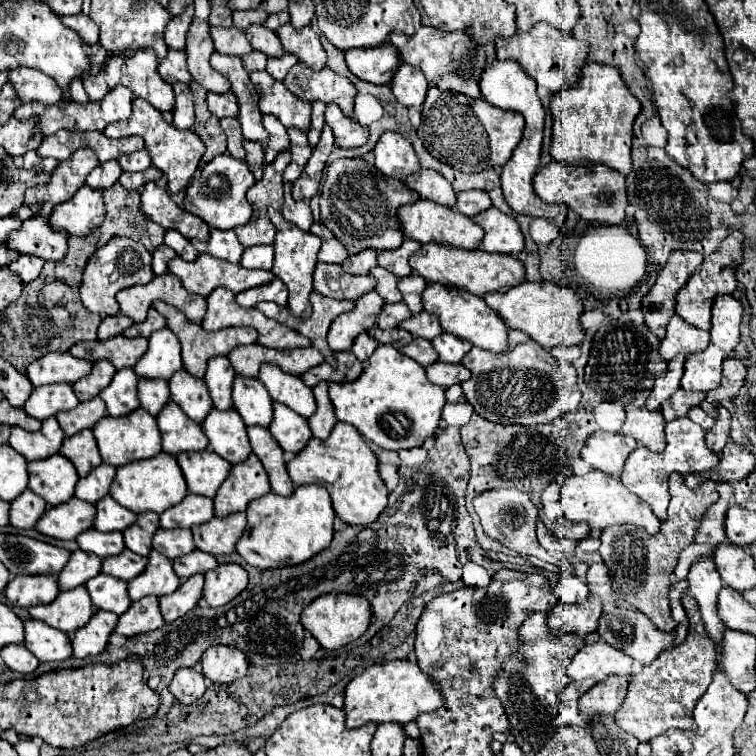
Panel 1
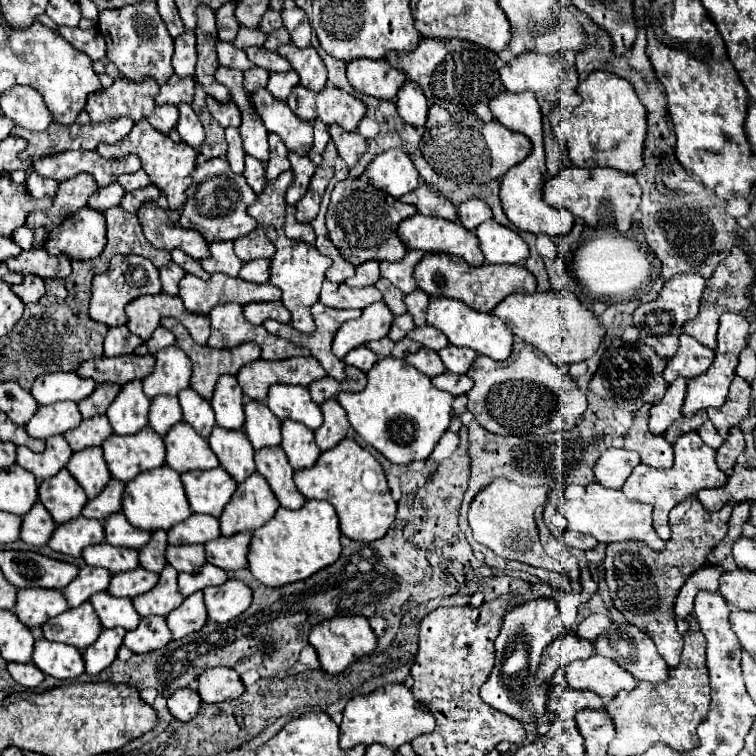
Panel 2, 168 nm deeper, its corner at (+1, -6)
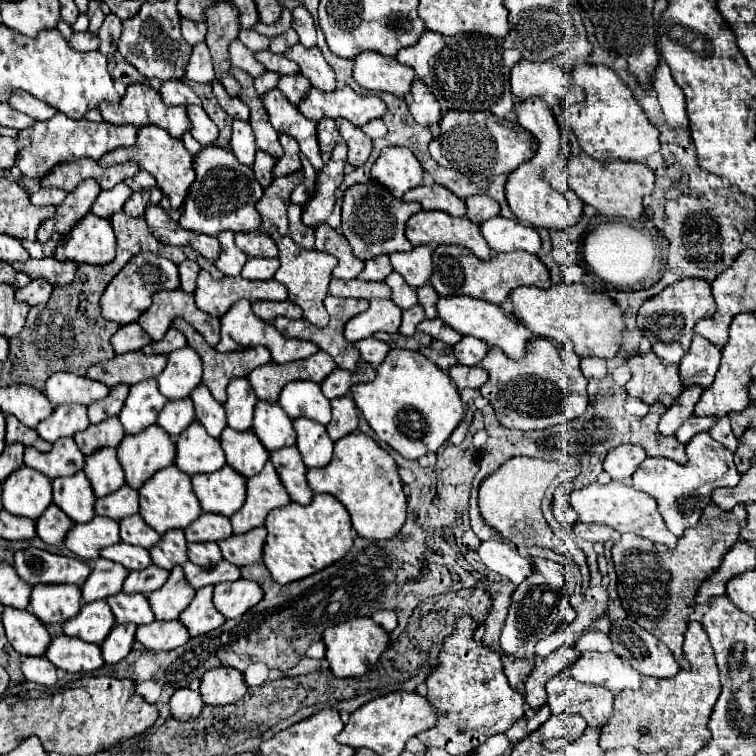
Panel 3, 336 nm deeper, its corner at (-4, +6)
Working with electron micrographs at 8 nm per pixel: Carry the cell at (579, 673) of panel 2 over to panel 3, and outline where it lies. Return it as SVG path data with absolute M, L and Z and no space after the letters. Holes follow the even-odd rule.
M585 652L571 670L577 682L603 686L613 694L619 694L625 688L637 690L641 686L641 674L629 668L615 652Z

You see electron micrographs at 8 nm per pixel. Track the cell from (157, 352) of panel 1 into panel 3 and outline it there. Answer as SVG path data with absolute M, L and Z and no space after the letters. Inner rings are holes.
M187 346L169 354L167 368L157 376L157 384L169 400L181 400L189 398L193 388L201 384L201 374L201 358Z

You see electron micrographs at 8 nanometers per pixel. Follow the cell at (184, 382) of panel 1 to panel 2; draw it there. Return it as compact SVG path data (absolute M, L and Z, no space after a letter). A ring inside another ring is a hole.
M186 388L184 392L180 392L178 400L184 412L184 422L188 422L202 438L208 438L216 424L210 402L198 396L192 388Z

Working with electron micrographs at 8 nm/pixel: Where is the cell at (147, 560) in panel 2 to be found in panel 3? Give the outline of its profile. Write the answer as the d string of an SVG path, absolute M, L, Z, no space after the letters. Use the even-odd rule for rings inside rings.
M169 530L151 550L151 560L155 566L171 570L173 566L183 566L187 562L187 540L181 530Z

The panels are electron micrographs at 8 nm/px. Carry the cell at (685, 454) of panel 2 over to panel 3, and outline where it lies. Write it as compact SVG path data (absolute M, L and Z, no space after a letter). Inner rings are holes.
M697 434L693 440L685 446L689 462L677 464L673 460L657 460L657 458L645 458L643 464L633 474L633 488L639 492L651 494L657 504L659 512L667 524L667 528L681 538L687 528L695 528L703 508L711 504L711 494L715 488L733 488L739 482L739 472L733 462L733 452L725 450L721 444L717 444L709 434Z

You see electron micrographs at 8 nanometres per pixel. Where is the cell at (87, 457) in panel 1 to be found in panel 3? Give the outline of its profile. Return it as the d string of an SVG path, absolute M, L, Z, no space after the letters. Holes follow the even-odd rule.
M101 448L101 452L93 452L93 456L87 456L83 472L89 478L97 498L113 494L125 484L123 468L113 448Z

